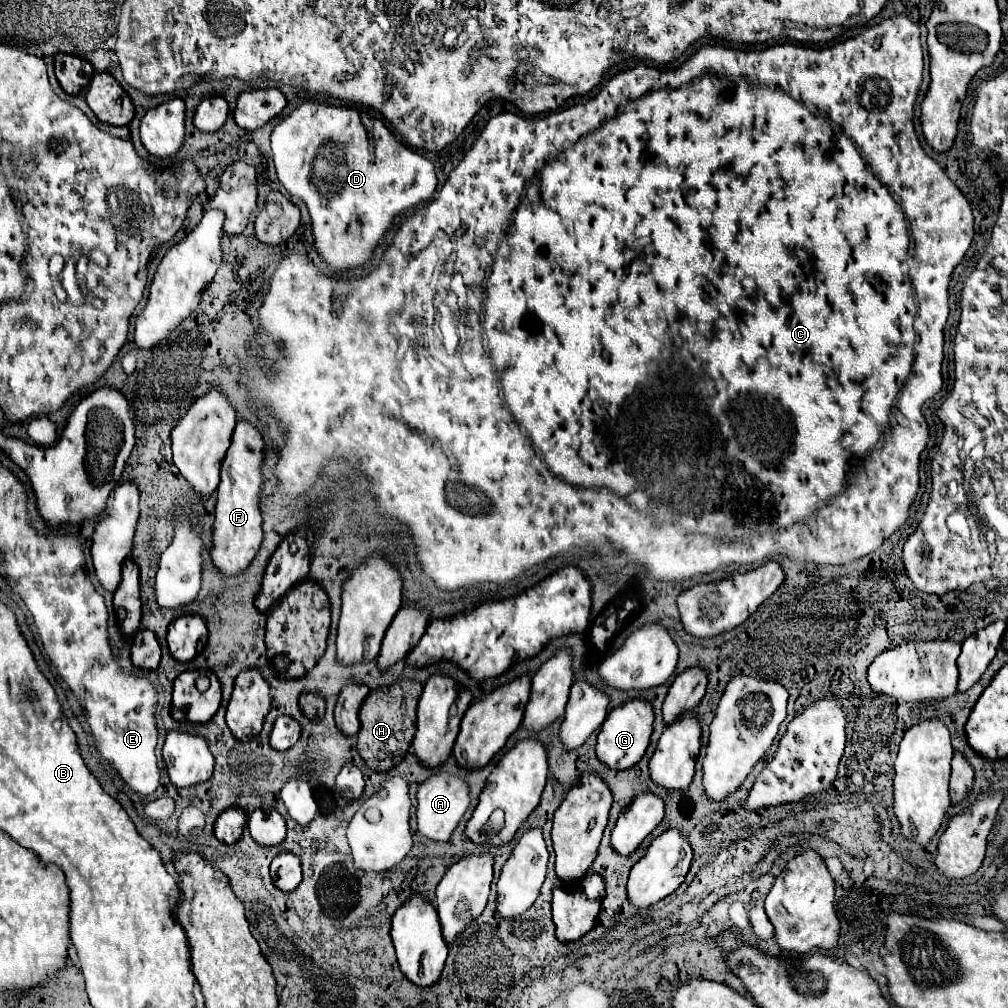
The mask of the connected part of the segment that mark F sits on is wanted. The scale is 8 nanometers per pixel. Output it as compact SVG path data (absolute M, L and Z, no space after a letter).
M239 421L231 439L231 447L223 459L221 467L221 483L217 487L217 505L215 505L215 521L213 521L213 545L211 545L211 563L213 567L225 575L239 575L249 567L253 557L257 555L263 531L261 531L261 511L259 511L259 493L261 493L261 465L263 465L263 437L261 433L247 421Z

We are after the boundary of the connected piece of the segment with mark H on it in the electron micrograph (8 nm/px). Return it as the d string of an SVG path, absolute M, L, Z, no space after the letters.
M403 679L391 687L371 691L369 697L365 699L359 711L361 729L357 733L357 751L371 771L377 771L377 773L391 771L407 755L417 729L415 711L417 711L417 701L421 697L421 689L423 689L421 683Z

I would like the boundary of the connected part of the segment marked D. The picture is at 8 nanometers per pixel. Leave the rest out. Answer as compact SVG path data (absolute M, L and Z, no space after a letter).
M303 103L273 129L271 151L281 185L307 205L313 245L335 275L367 265L393 219L429 199L437 187L429 159L399 143L391 131L383 143L375 141L351 107Z

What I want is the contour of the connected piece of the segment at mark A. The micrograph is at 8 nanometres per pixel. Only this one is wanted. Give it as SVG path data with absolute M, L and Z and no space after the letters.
M445 771L431 775L417 791L417 829L423 837L433 841L449 841L453 829L469 807L469 787L463 779Z

